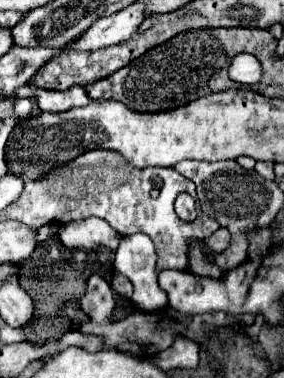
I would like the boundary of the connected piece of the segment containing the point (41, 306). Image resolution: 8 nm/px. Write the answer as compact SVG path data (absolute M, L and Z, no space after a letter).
M58 236L50 238L44 246L36 248L32 258L24 262L24 268L30 268L34 272L40 272L44 278L32 278L22 274L20 278L20 286L30 294L30 298L34 300L34 316L32 320L24 326L24 332L28 336L30 342L34 344L42 344L50 338L60 338L62 334L74 330L78 324L86 322L88 316L82 312L80 308L80 294L86 290L86 280L90 274L96 274L104 268L104 278L112 278L112 268L102 266L96 260L96 254L90 250L68 250Z

